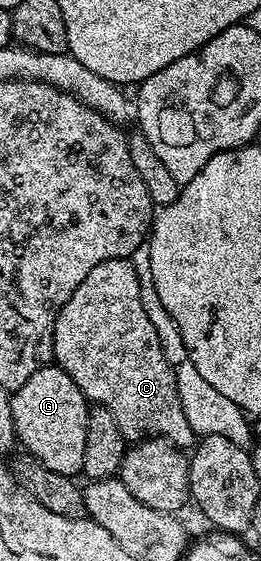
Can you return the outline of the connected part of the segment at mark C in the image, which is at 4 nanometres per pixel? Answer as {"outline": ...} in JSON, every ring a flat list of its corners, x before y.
{"outline":[[131,259,104,260,104,264,96,264,96,268,92,268,92,272,88,272,88,276,84,276,84,280,80,280,80,288,76,288,76,292,72,292,72,296,68,296,64,308,60,308,60,312,56,316,53,361,64,372,68,372,68,376,72,376,76,388,80,388,82,395,93,405,108,408,108,412,112,412,112,416,116,416,116,424,120,424,120,432,126,437,127,443,137,444,148,438,165,438,167,442,171,442,179,448,190,448,195,445,194,429,188,424,188,416,184,416,184,408,180,404,180,392,176,384,174,368,164,356,160,336,156,336,156,328,152,328,152,320,148,320,148,312,144,312,144,304,140,300,140,280,136,276,136,268]]}

